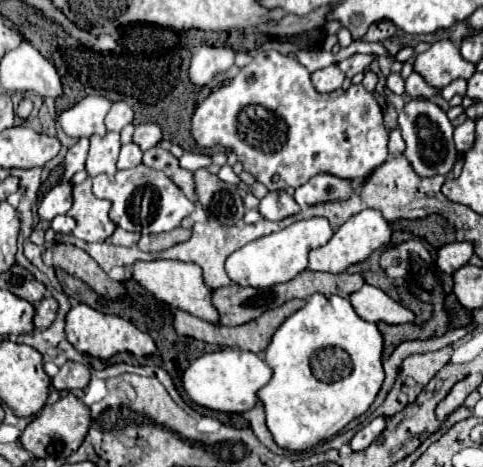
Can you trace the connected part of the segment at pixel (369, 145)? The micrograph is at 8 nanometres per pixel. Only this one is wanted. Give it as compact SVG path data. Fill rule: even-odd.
M267 50L267 52L261 52L253 58L251 64L243 66L241 72L223 88L215 90L213 94L209 94L203 104L195 110L193 114L193 122L191 122L191 134L195 138L195 142L203 148L209 148L213 144L221 144L225 148L231 148L235 150L239 162L243 164L245 172L249 172L257 182L265 184L267 190L285 190L289 186L293 188L299 188L301 184L305 184L309 178L317 176L317 174L333 174L333 176L339 176L339 178L351 178L351 180L359 180L359 178L367 178L379 164L385 162L387 158L387 130L383 126L383 114L381 114L381 108L377 104L377 100L361 86L361 84L353 84L349 90L335 90L335 92L329 92L329 94L321 94L313 88L311 80L309 80L309 70L305 66L301 66L295 58L289 58L289 56L283 56L279 54L277 50Z

